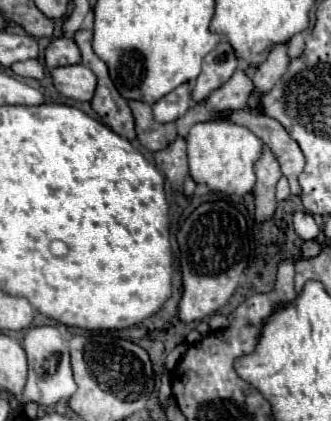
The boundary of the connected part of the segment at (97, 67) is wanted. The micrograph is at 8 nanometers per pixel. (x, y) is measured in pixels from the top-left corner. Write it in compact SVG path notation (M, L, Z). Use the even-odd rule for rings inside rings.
M79 30L75 32L73 40L77 42L81 56L83 56L83 64L87 68L91 68L95 72L95 76L99 78L97 82L97 90L95 96L91 100L91 108L99 114L99 118L119 136L127 138L127 140L135 140L135 120L129 108L129 102L117 92L115 84L109 78L107 66L103 60L97 58L97 54L91 48L91 40L93 40L93 32L89 30Z

